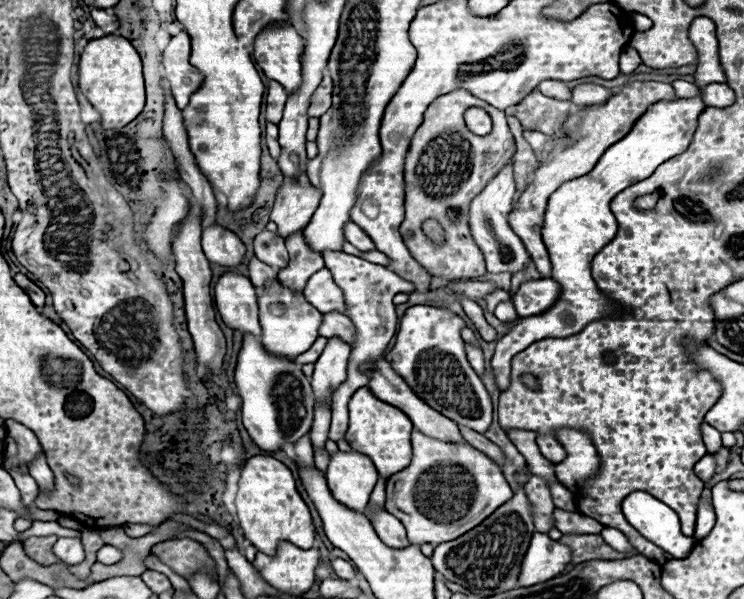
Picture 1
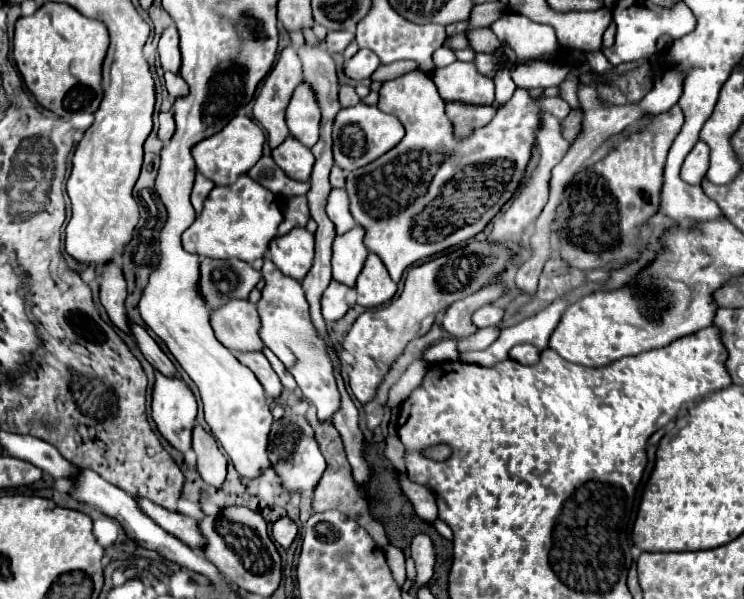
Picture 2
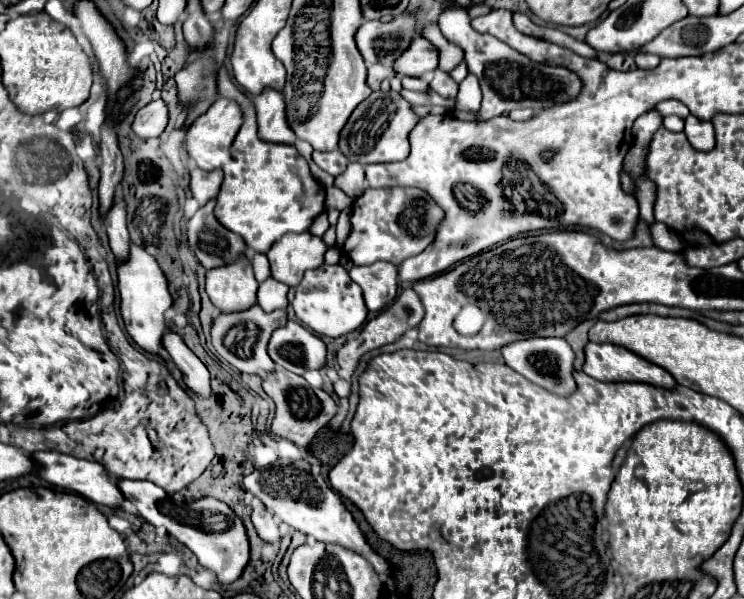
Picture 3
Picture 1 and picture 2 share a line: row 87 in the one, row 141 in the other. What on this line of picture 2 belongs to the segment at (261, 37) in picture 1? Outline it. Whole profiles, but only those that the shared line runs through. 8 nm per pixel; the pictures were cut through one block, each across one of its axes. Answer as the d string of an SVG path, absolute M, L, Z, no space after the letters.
M288 136L280 146L272 150L274 162L296 180L310 180L312 166L314 166L314 154L294 136Z

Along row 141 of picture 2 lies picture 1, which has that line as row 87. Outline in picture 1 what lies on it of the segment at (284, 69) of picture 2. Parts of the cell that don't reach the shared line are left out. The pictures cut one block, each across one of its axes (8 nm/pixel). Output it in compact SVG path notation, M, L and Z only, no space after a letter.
M270 80L268 94L266 94L266 120L268 122L278 124L282 120L282 110L284 110L284 100L286 98L288 98L286 90L278 82Z

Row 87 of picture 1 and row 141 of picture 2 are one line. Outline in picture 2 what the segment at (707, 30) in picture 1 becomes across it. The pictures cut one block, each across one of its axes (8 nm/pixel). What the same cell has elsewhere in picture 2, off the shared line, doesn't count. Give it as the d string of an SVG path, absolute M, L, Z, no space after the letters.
M698 140L682 164L680 178L688 184L700 184L708 172L708 166L710 166L710 148L706 142Z

